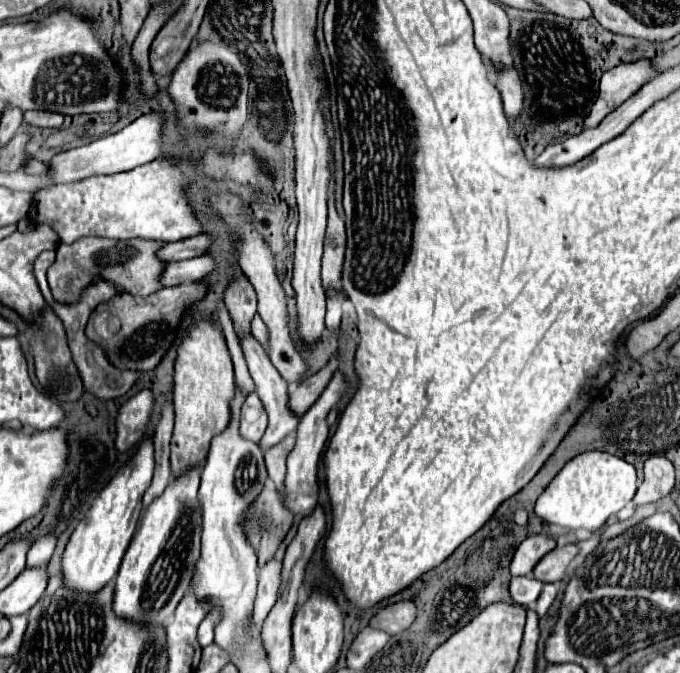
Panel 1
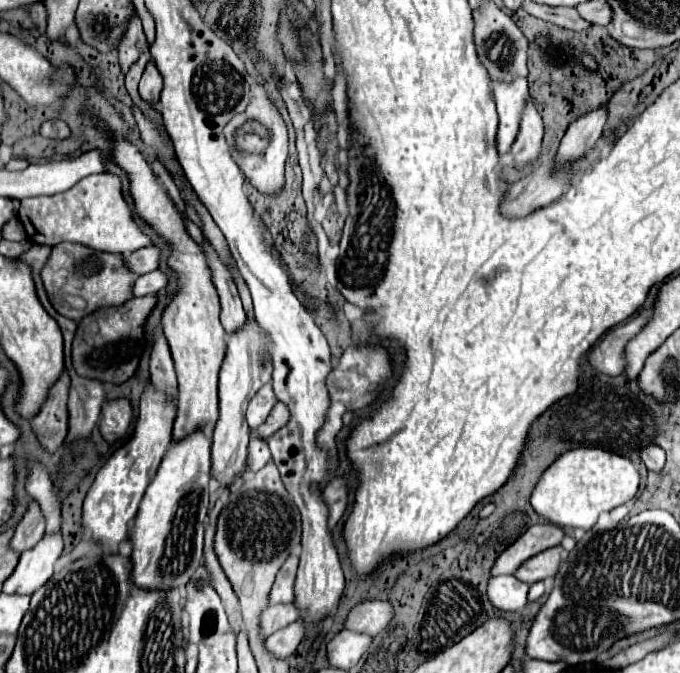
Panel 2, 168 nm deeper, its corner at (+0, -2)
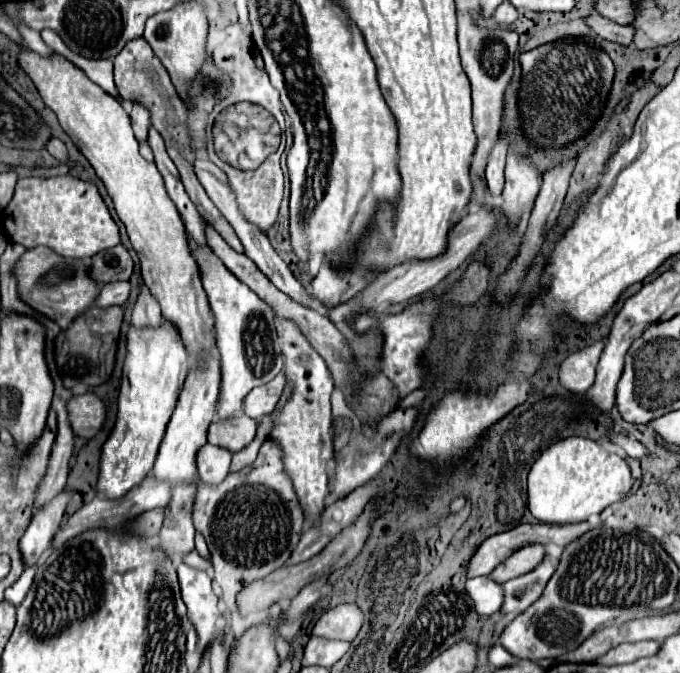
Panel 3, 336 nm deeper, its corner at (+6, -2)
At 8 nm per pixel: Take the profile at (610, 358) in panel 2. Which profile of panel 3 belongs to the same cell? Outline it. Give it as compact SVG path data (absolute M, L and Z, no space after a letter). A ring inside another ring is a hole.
M597 340L595 344L567 356L559 368L561 384L567 390L577 394L587 392L595 382L595 370L597 370L597 362L603 348L605 348L605 342Z

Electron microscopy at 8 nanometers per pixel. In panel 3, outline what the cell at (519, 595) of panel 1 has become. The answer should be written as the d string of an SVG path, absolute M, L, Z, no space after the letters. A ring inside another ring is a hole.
M479 576L467 580L467 594L475 602L475 610L483 616L491 616L503 606L503 590L501 584L493 582L489 576Z

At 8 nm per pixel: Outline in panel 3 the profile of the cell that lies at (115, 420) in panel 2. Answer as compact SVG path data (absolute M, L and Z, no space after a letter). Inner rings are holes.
M95 392L69 400L69 420L77 436L93 438L105 424L105 404Z

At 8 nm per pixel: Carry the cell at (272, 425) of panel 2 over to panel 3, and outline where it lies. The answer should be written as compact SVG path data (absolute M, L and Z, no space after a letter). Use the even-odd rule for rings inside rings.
M239 414L229 420L215 420L209 426L209 442L223 446L231 452L243 450L257 434L259 420L247 418L245 414Z

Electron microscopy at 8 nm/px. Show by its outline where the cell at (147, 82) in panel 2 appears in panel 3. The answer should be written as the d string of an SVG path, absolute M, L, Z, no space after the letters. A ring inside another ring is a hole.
M133 102L133 108L131 108L129 116L131 116L135 138L137 140L147 140L147 130L151 126L151 114L149 114L149 110L143 104Z

